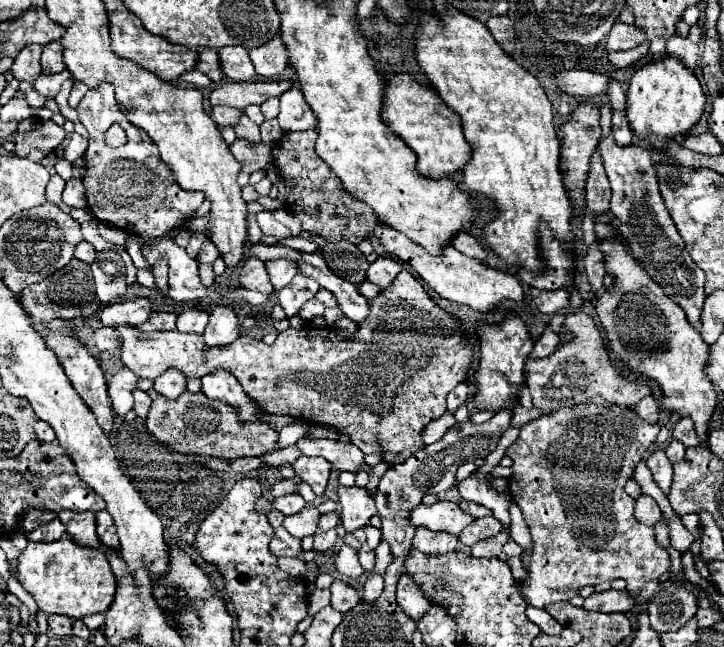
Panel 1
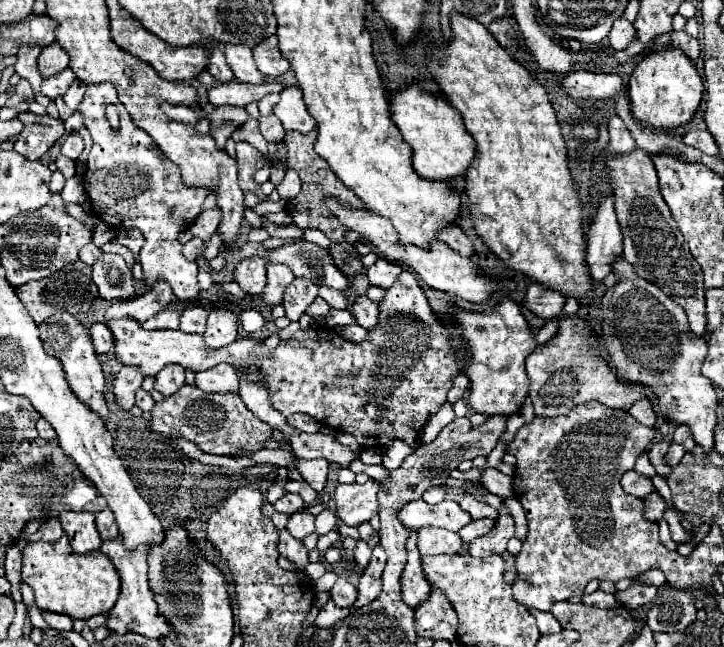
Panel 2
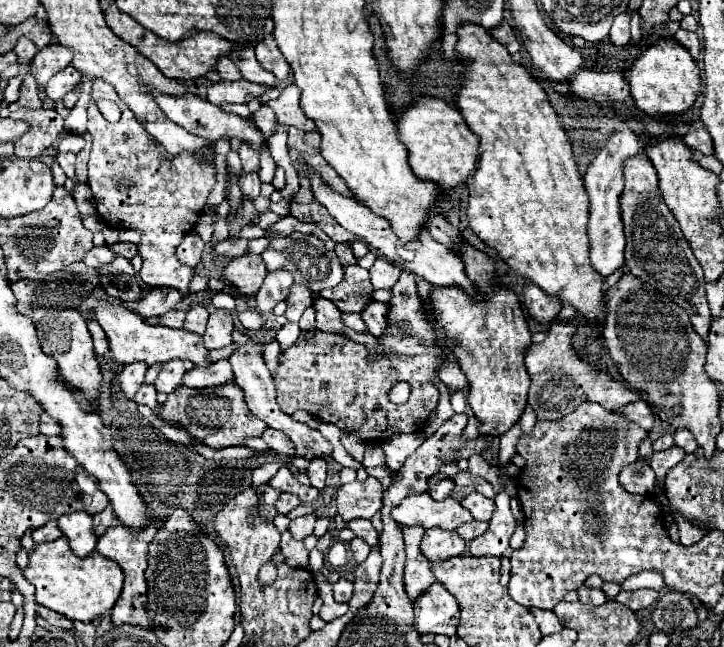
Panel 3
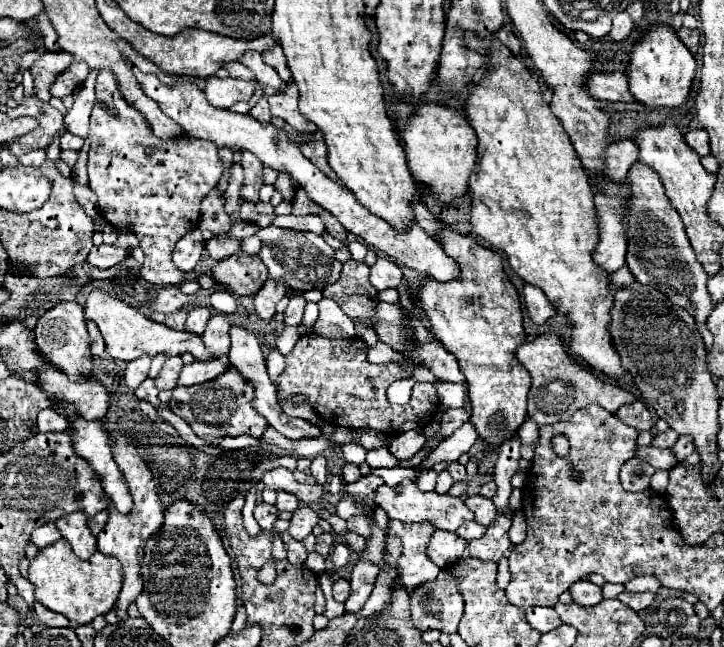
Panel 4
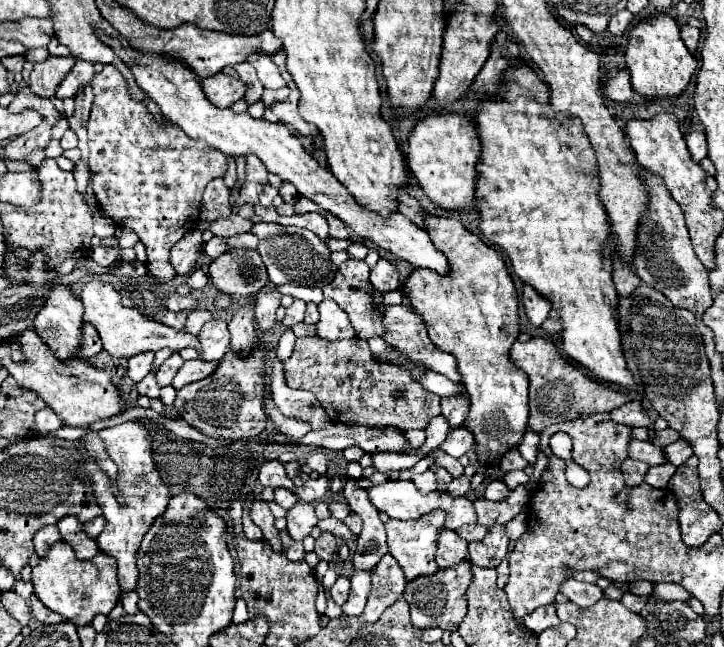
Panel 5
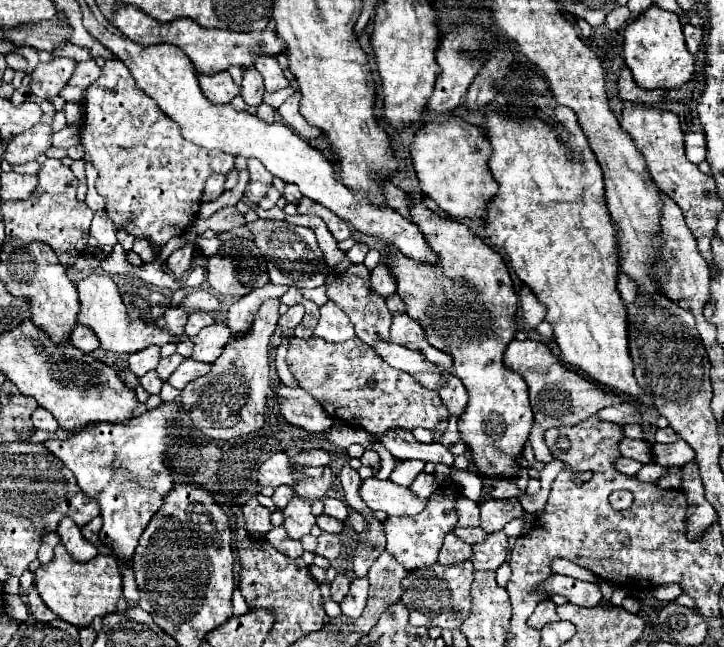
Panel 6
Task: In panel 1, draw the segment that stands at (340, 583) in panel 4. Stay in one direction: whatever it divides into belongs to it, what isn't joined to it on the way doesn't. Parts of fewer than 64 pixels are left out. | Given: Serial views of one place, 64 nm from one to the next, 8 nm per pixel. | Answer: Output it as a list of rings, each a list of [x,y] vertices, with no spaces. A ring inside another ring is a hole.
[[[334,580],[330,586],[330,592],[332,592],[330,604],[338,612],[348,612],[350,608],[354,608],[360,602],[360,594],[356,592],[356,588],[344,584],[342,580]]]

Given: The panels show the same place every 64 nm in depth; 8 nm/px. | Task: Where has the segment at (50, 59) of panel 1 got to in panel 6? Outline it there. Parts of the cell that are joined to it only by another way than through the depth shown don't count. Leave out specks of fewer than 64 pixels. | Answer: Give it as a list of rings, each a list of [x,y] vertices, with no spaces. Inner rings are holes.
[[[52,58],[46,64],[40,62],[32,72],[32,82],[30,82],[32,92],[46,100],[58,96],[58,92],[68,82],[68,76],[72,76],[74,66],[76,60],[72,58]]]

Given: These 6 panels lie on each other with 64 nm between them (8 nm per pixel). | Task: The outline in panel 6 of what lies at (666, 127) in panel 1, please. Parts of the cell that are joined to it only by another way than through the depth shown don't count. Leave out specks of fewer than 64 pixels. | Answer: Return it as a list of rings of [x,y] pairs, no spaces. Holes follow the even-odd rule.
[[[650,6],[644,14],[640,14],[624,28],[624,58],[626,66],[632,70],[636,84],[644,90],[680,88],[690,80],[694,72],[694,56],[686,48],[678,16],[656,6]]]

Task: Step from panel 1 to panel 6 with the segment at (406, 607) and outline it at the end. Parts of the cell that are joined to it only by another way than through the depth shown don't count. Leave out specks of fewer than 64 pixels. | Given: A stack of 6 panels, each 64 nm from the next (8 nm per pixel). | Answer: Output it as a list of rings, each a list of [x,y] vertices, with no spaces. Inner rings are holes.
[[[448,486],[446,490],[438,488],[430,496],[428,506],[418,516],[398,516],[398,518],[388,516],[388,520],[384,522],[384,530],[388,538],[386,550],[404,566],[406,572],[414,572],[416,568],[430,568],[436,564],[444,534],[456,526],[456,510],[454,510],[456,500],[458,500],[456,488],[452,486]]]

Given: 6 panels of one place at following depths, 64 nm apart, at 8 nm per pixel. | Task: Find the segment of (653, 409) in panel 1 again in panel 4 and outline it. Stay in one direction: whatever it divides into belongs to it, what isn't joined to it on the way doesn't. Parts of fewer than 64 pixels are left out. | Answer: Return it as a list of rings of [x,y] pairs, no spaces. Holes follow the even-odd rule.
[[[638,400],[638,402],[632,402],[632,404],[624,404],[624,406],[616,412],[616,416],[618,416],[624,424],[634,426],[634,428],[638,428],[638,430],[650,430],[650,428],[652,428],[652,416],[650,416],[646,404],[640,402],[640,400]]]

